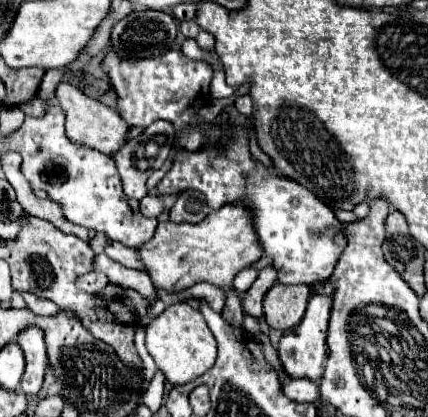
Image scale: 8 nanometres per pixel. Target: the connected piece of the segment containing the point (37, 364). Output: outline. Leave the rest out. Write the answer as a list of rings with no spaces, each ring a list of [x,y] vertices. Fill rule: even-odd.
[[[37,327],[27,329],[17,337],[17,343],[23,349],[27,363],[19,387],[25,395],[37,395],[43,385],[43,377],[47,369],[47,351],[45,351],[43,333]]]

